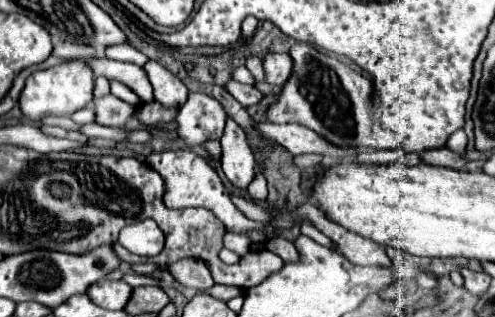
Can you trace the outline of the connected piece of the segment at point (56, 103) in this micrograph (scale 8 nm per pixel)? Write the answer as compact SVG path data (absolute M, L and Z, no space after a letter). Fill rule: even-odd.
M72 59L66 63L60 63L50 69L42 69L32 73L26 79L26 87L20 93L20 111L34 123L38 123L42 117L48 115L72 115L74 111L86 107L92 101L92 89L94 89L94 73L92 69L80 61Z

